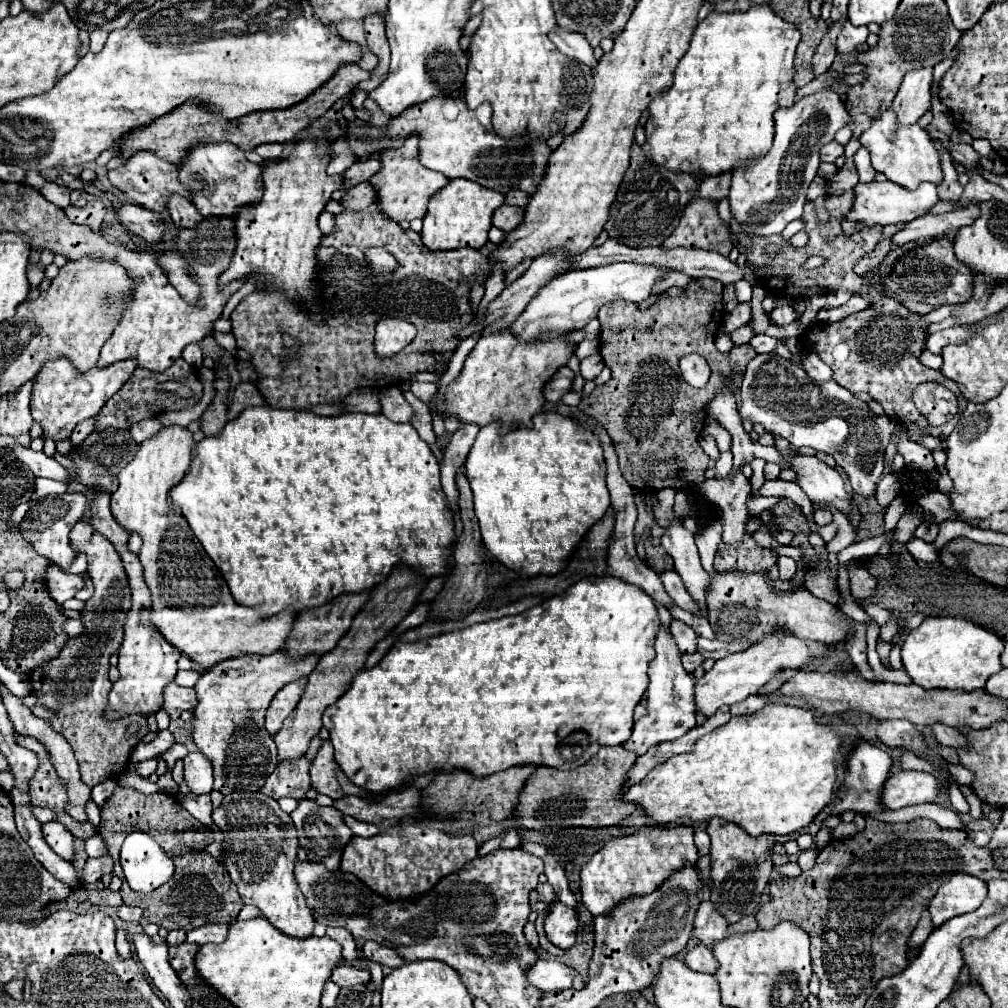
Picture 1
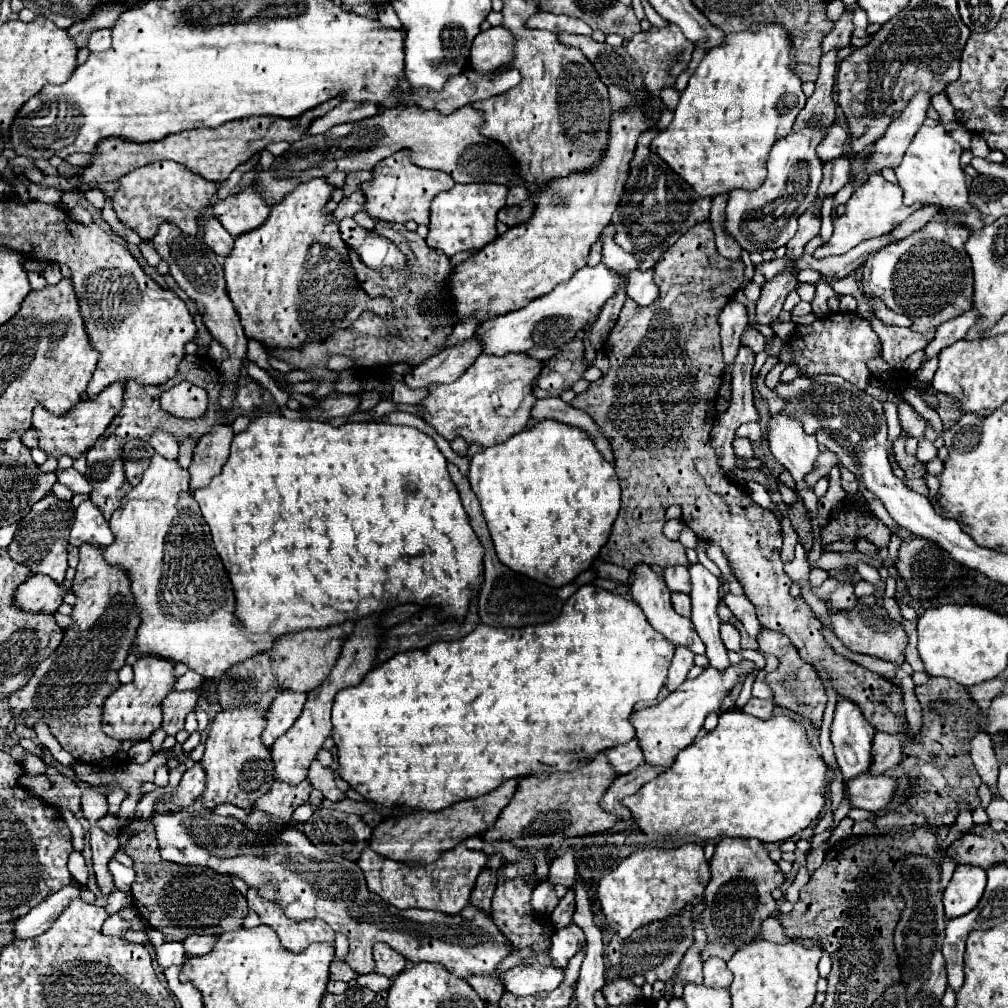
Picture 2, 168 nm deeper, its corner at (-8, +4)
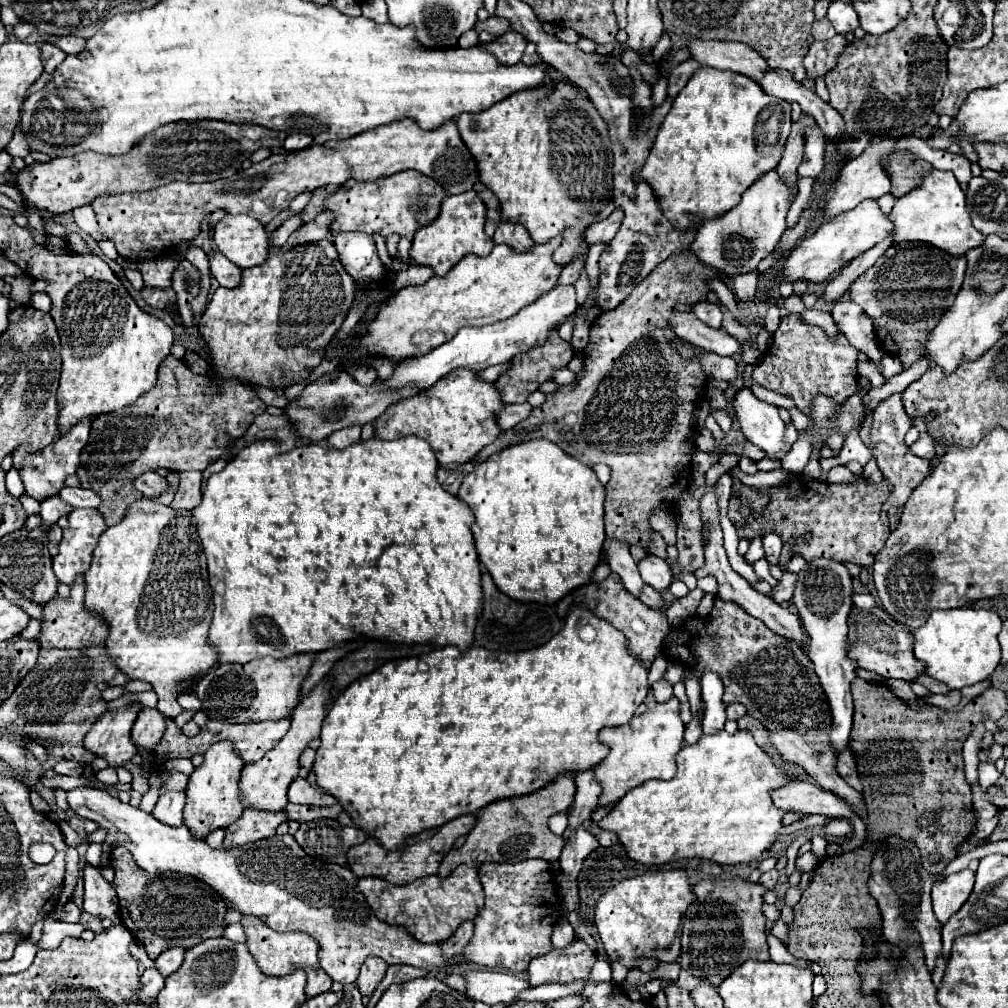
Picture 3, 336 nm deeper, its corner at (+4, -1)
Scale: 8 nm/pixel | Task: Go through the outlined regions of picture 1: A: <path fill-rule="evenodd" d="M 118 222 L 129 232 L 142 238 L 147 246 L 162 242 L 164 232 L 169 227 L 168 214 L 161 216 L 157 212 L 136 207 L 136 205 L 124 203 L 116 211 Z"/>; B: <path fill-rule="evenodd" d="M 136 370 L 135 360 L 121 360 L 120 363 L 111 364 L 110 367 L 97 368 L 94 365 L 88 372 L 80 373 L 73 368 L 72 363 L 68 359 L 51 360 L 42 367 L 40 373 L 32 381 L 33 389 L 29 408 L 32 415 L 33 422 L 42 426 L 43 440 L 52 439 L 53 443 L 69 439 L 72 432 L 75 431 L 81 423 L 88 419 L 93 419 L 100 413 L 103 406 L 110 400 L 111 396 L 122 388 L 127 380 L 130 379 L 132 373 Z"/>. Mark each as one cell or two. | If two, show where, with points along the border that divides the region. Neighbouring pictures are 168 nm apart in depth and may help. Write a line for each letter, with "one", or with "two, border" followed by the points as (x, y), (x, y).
A: one
B: one

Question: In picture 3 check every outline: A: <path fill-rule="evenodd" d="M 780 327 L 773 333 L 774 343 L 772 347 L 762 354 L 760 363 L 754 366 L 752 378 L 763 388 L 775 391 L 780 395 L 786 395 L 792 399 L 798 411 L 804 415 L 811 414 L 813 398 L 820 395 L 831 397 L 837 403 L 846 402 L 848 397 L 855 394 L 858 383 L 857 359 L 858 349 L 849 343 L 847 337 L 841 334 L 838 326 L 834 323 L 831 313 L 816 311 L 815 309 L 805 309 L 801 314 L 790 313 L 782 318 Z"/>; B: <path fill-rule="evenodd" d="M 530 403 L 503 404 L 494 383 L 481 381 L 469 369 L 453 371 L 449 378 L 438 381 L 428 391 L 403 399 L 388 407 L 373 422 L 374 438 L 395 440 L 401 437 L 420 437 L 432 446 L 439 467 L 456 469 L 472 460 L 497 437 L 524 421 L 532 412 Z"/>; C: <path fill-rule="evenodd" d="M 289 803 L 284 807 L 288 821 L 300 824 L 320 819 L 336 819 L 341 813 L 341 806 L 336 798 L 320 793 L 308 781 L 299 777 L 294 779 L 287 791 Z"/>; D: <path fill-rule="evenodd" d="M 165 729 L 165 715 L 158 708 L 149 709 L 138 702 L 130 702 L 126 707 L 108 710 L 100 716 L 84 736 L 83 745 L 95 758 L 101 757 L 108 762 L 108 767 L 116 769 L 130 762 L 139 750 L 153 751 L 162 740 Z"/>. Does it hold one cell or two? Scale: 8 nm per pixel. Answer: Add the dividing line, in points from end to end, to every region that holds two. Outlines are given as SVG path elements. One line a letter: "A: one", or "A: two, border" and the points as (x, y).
A: two, border (801, 314), (800, 316), (804, 320), (819, 326), (829, 337), (834, 338), (840, 334)
B: two, border (504, 404), (495, 417), (496, 423), (502, 432)
C: two, border (289, 803), (316, 806), (330, 806), (336, 803)
D: two, border (143, 708), (137, 713), (129, 730), (132, 742), (139, 749)

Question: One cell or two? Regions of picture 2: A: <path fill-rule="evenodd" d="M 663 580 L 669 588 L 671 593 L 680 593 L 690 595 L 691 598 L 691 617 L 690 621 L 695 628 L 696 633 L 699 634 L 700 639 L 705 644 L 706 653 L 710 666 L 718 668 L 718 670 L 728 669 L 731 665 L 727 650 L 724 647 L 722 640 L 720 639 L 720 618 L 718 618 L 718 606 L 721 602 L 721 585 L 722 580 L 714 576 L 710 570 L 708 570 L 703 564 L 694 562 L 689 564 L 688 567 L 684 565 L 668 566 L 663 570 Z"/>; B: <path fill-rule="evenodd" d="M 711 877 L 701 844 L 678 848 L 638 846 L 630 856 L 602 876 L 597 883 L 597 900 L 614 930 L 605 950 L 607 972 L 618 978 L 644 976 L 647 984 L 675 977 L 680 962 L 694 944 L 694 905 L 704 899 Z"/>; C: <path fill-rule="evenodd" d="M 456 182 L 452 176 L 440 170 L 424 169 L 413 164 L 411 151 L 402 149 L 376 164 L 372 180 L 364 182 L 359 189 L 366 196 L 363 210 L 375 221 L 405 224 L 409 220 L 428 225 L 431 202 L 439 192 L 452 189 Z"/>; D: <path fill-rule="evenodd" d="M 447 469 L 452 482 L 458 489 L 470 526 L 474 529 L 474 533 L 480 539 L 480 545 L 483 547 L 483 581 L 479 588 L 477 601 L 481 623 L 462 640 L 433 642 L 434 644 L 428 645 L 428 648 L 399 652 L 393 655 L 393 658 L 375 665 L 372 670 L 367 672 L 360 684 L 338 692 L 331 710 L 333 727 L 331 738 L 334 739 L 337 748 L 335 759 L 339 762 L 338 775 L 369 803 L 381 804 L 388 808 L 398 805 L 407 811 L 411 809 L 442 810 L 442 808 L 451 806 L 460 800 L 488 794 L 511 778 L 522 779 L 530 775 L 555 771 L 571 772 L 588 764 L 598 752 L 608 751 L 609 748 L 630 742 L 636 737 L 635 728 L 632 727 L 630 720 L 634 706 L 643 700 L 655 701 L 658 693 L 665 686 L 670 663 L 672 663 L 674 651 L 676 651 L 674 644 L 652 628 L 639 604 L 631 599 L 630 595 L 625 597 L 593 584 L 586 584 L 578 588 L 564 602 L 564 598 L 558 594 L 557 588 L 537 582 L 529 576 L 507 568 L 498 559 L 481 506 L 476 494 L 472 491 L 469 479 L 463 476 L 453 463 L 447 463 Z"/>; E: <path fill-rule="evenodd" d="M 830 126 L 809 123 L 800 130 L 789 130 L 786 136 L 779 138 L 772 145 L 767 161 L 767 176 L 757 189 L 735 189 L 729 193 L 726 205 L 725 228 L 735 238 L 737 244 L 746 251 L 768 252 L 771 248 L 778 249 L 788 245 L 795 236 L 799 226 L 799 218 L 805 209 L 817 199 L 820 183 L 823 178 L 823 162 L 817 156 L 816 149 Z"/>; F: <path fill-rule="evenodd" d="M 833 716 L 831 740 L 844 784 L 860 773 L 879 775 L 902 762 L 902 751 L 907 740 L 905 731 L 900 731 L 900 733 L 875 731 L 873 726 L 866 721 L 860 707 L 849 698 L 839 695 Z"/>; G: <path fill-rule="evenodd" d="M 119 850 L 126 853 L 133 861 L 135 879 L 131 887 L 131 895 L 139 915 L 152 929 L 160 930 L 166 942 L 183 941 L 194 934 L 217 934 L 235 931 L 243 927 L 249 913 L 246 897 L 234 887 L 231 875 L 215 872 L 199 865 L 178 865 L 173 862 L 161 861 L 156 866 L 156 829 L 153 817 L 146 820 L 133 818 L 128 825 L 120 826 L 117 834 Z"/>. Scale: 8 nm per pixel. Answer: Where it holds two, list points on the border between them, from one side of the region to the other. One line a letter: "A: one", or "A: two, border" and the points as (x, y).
A: two, border (688, 567), (690, 579), (689, 594)
B: two, border (693, 905), (687, 902), (672, 915), (640, 925), (626, 938), (614, 931)
C: one
D: two, border (565, 602), (555, 618), (550, 621), (517, 627), (497, 627), (481, 623)
E: one
F: two, border (875, 731), (871, 742), (873, 762), (869, 768), (869, 773)
G: one

